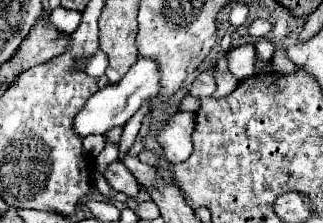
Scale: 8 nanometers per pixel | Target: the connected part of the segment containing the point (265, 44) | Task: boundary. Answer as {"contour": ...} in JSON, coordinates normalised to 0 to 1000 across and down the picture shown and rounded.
{"contour":[[[811,170],[793,188],[793,260],[811,269],[811,278],[836,278],[842,269],[842,242],[848,242],[848,206],[836,179]]]}

